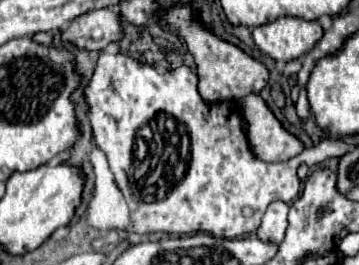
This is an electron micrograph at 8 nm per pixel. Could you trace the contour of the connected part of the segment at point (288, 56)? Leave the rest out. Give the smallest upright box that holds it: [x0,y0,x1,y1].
[252,16,322,62]

